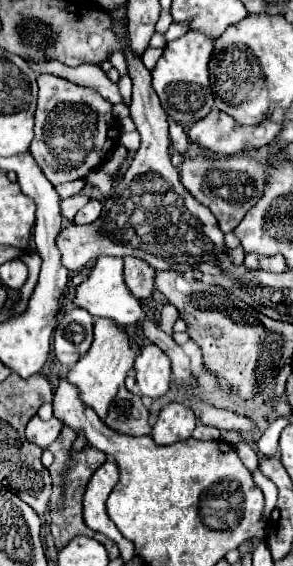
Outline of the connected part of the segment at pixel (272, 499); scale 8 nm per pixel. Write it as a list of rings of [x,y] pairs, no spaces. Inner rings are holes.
[[[257,468],[257,470],[253,470],[253,482],[263,490],[263,494],[265,494],[265,510],[263,510],[263,514],[265,516],[269,516],[271,512],[273,512],[273,508],[275,508],[275,504],[277,504],[277,488],[275,488],[275,484]]]

